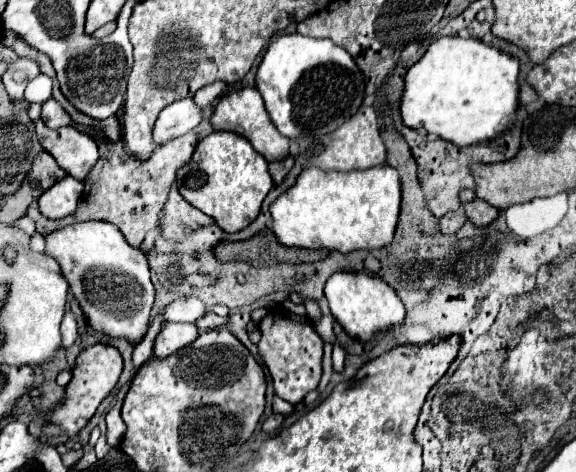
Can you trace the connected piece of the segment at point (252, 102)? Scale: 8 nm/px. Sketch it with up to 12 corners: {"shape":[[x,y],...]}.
{"shape":[[256,88],[224,94],[214,130],[244,136],[268,162],[288,156],[290,140],[272,124]]}

